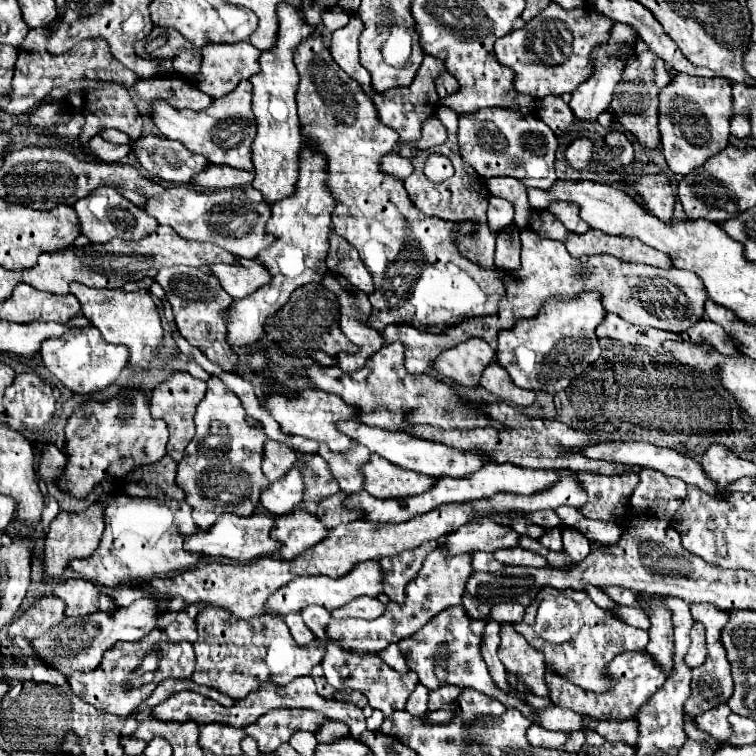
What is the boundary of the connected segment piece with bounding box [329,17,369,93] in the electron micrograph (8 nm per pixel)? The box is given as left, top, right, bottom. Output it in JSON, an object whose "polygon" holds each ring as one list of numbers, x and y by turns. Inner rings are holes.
{"polygon":[[351,17,349,23,343,29,337,29,333,33,331,41,331,55,335,63,355,81,359,81,361,87,369,93,369,73,367,69,359,63,359,49,357,49,357,39,363,29,363,21,359,17]]}

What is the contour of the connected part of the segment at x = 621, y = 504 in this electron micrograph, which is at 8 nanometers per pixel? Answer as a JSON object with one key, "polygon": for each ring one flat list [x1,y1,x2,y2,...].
{"polygon":[[577,473,579,485,587,491,587,503,579,511,587,519,613,521,619,523,627,511,633,489,639,483,637,473,617,473,617,475,593,475]]}

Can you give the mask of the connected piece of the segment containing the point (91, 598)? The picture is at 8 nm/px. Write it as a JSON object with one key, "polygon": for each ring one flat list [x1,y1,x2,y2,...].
{"polygon":[[67,579,55,587,55,595,66,604,67,617,85,617,89,613,103,611,113,613,113,599,95,589,91,581,85,579]]}

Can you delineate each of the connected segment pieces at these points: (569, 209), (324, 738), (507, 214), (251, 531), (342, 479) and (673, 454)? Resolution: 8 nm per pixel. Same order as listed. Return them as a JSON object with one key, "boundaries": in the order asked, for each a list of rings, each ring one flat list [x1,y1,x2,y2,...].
{"boundaries":[[[553,201,549,205,549,211,573,233,587,233,589,225,581,221,579,217,579,207,577,203,567,203,567,201]],[[329,721,329,725,325,725,325,729,321,729,321,733,315,733,319,743,333,743,341,737,349,737,349,729,345,729,345,725,341,725,339,721]],[[489,197,489,211,487,211,487,221,491,229,501,229,505,225,510,225,514,218,513,204,501,197]],[[223,513,207,531,197,531,195,535,185,537,185,549,199,555,211,557,229,557,239,563,247,563,277,551,277,541,269,537,269,529,273,527,273,515,251,515,251,517,233,517,231,513]],[[353,443,345,453,333,453,327,445,319,445,317,455,321,455,327,461,329,471,337,479,341,491,355,493,357,489,363,489,359,469,365,463,365,459,369,459,369,449]],[[599,441,595,445,587,445,581,453,589,459,603,459,609,463,621,463,621,465,631,465,631,467,633,465,649,467,649,469,661,471,667,477,677,477,689,485,697,485,701,491,709,493,709,495,717,495,717,485,709,483,709,477,705,477,703,467,697,461,693,461,691,457,685,457,673,449,661,449,661,447,655,447,645,441,639,441,639,443,637,441]]]}

